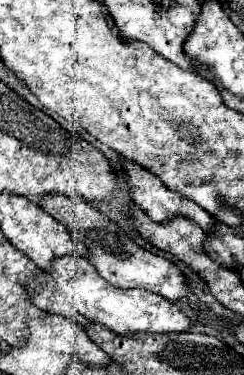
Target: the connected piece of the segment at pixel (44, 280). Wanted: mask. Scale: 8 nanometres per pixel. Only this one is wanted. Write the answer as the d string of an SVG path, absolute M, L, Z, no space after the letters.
M80 255L56 259L52 269L28 283L28 291L32 293L32 303L48 313L58 313L72 320L77 314L84 315L92 323L100 323L122 337L136 333L184 333L192 325L192 319L172 301L144 289L118 289L102 279L98 271Z

